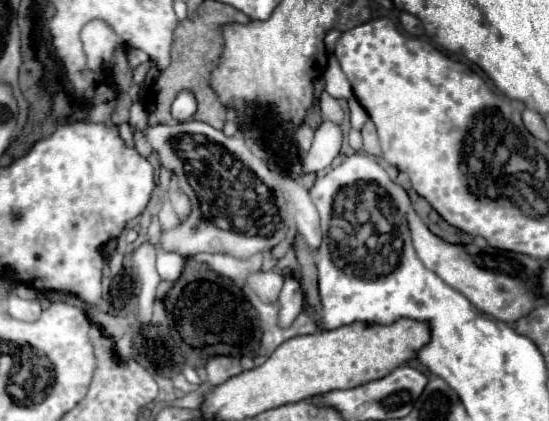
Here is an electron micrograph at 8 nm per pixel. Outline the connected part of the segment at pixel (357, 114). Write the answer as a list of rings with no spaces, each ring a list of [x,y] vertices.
[[[350,98],[350,100],[348,100],[348,106],[350,106],[350,120],[352,120],[352,128],[360,130],[360,128],[364,126],[364,122],[368,120],[366,110],[364,110],[364,108],[358,104],[358,100],[354,100],[354,98]]]

